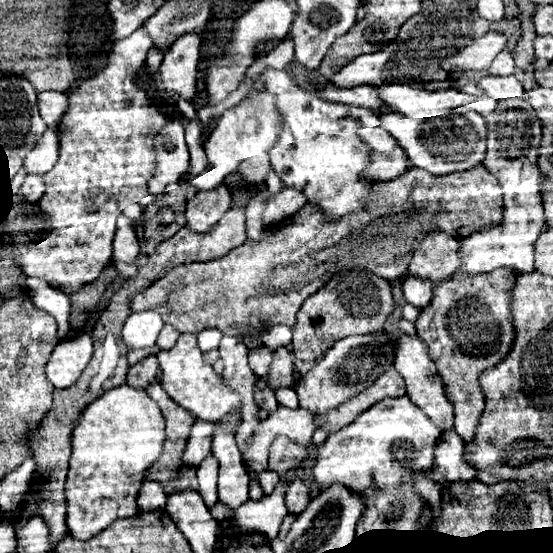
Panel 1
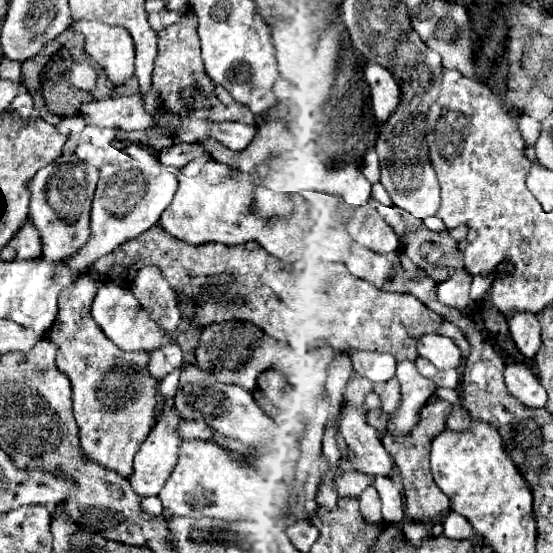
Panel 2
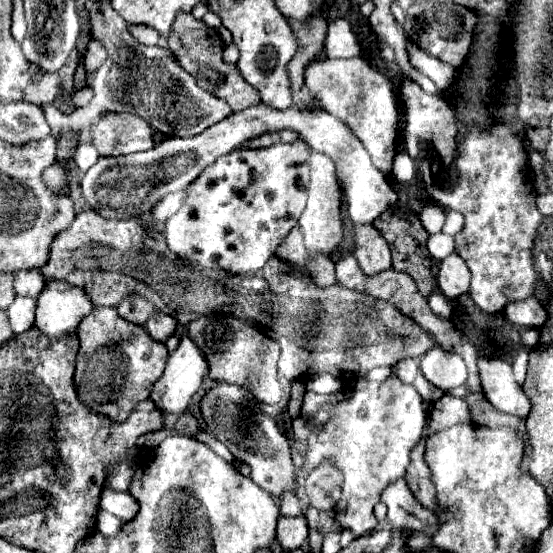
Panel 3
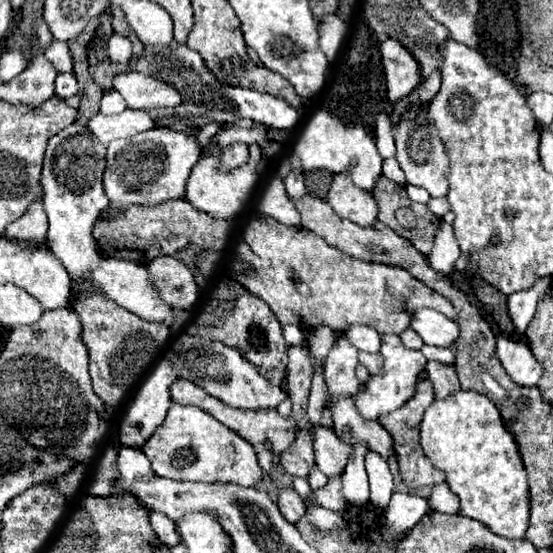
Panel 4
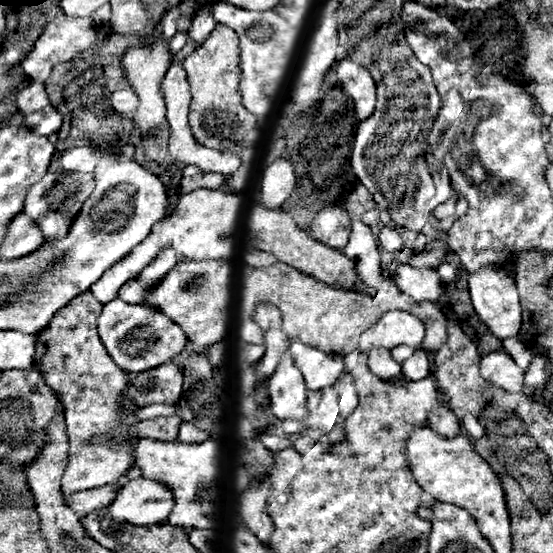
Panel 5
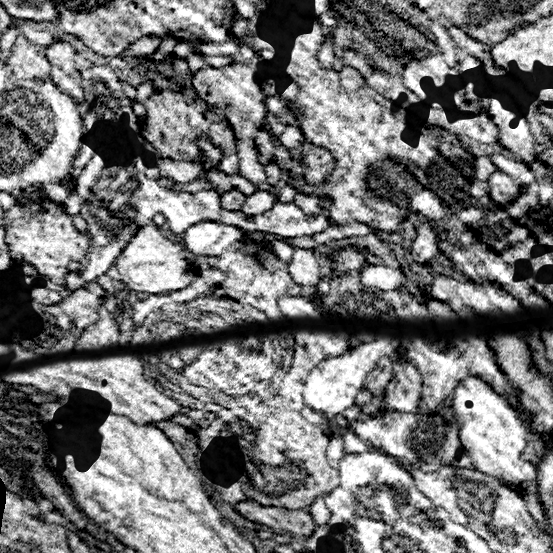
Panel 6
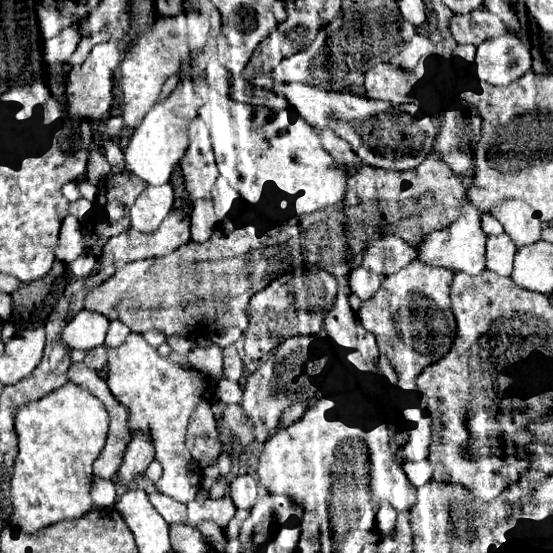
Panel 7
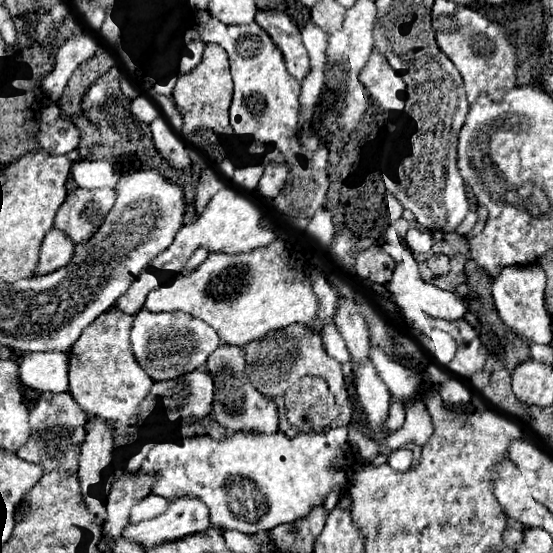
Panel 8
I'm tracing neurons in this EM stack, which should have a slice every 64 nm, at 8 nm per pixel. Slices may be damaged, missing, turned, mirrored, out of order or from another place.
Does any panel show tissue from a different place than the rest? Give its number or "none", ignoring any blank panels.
6

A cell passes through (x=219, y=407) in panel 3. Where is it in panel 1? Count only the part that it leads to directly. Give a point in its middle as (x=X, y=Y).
(x=351, y=366)

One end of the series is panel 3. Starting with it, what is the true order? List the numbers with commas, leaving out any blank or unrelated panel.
3, 7, 1, 4, 2, 5, 8

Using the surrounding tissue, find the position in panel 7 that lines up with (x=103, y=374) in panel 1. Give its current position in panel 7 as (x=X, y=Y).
(x=52, y=371)

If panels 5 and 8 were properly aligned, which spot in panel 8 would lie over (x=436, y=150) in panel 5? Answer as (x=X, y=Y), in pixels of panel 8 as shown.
(x=464, y=146)

